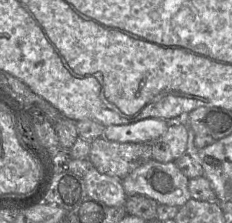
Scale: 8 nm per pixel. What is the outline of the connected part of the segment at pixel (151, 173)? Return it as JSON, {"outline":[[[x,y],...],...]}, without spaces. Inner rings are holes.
{"outline":[[[150,159],[122,178],[122,185],[126,195],[144,195],[154,199],[158,204],[181,207],[191,198],[188,189],[189,180],[174,161],[163,163]]]}

